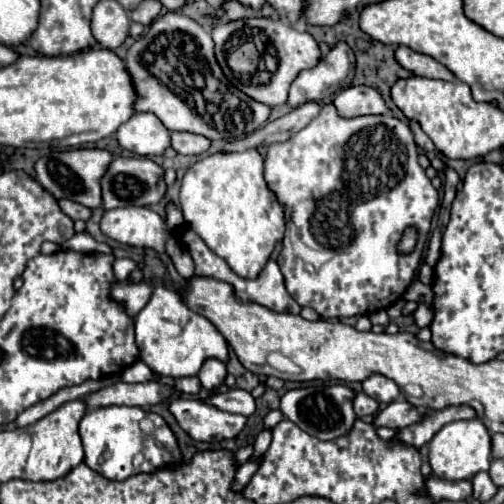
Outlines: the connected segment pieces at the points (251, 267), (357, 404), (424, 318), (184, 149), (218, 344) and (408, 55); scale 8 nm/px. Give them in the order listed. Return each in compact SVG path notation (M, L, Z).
M257 149L199 159L181 181L179 201L185 223L243 279L255 279L269 261L275 243L283 239L283 207L263 179L263 157Z
M363 391L355 395L353 407L355 407L355 413L357 413L357 417L365 417L365 415L375 415L375 413L379 411L379 403L377 403L377 401L373 399L373 397L365 395Z
M421 303L421 305L417 307L417 311L413 313L413 319L415 319L415 323L417 323L419 327L429 327L431 321L433 321L433 309L431 309L429 305Z
M171 133L171 145L181 155L201 155L211 147L211 141L195 133Z
M155 287L151 301L135 317L135 339L141 351L141 361L163 377L189 377L197 375L205 359L229 361L229 347L225 337L203 317L193 313L177 291Z
M405 45L397 47L395 51L395 59L397 63L411 71L413 75L417 77L429 77L429 79L443 79L443 81L455 81L455 75L445 67L441 65L439 61L435 61L433 57L429 55L423 55L423 53L417 53Z

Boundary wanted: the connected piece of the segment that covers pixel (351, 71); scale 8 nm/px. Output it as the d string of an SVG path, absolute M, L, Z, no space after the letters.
M337 43L327 57L313 69L297 75L289 89L289 105L299 107L307 101L321 101L337 93L339 87L349 87L355 75L355 55L347 43Z

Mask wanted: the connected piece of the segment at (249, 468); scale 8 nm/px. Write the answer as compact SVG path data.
M247 461L243 467L237 469L235 481L233 481L233 485L231 485L231 489L235 489L235 493L239 493L239 491L249 483L249 479L253 477L253 473L257 471L257 465L259 465L259 461Z

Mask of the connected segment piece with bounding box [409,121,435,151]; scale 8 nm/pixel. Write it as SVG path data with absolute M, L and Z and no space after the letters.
M409 121L409 127L411 127L413 135L415 135L415 143L417 143L423 151L433 151L433 149L435 149L433 141L423 133L423 129L419 127L419 123L417 123L417 121Z

